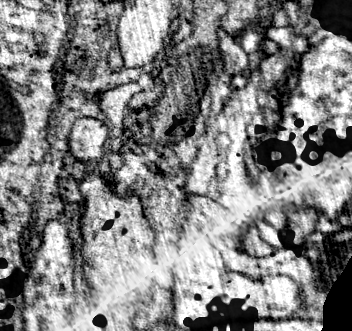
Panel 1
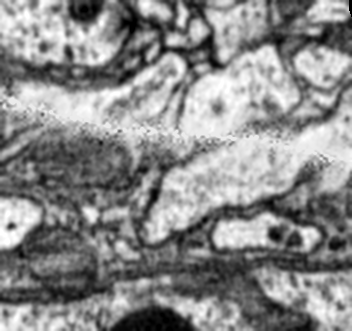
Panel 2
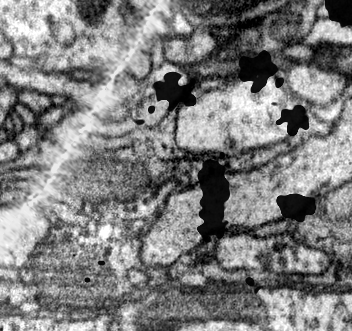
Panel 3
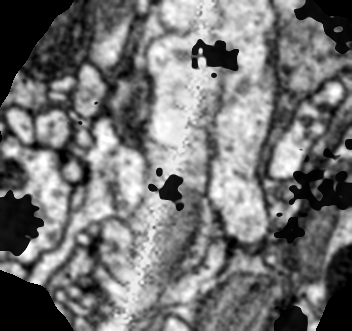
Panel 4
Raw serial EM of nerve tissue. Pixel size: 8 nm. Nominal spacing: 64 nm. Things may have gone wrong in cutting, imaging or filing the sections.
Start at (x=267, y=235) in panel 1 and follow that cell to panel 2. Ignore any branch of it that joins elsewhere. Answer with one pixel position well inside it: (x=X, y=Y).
(x=181, y=13)

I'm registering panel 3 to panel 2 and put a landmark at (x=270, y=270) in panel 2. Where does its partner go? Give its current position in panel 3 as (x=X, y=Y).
(x=279, y=293)

